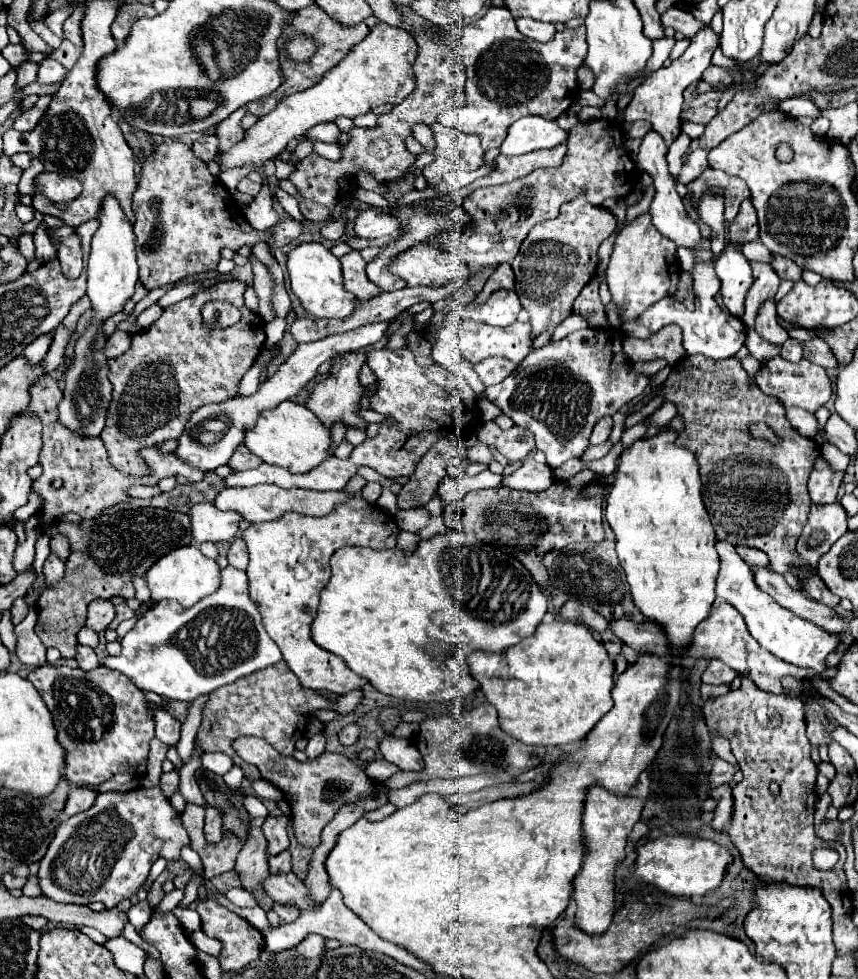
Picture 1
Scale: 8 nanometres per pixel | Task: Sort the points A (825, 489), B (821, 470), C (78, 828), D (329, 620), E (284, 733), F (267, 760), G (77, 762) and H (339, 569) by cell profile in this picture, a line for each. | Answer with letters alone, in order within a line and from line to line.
A B
C
D H
E
F
G

